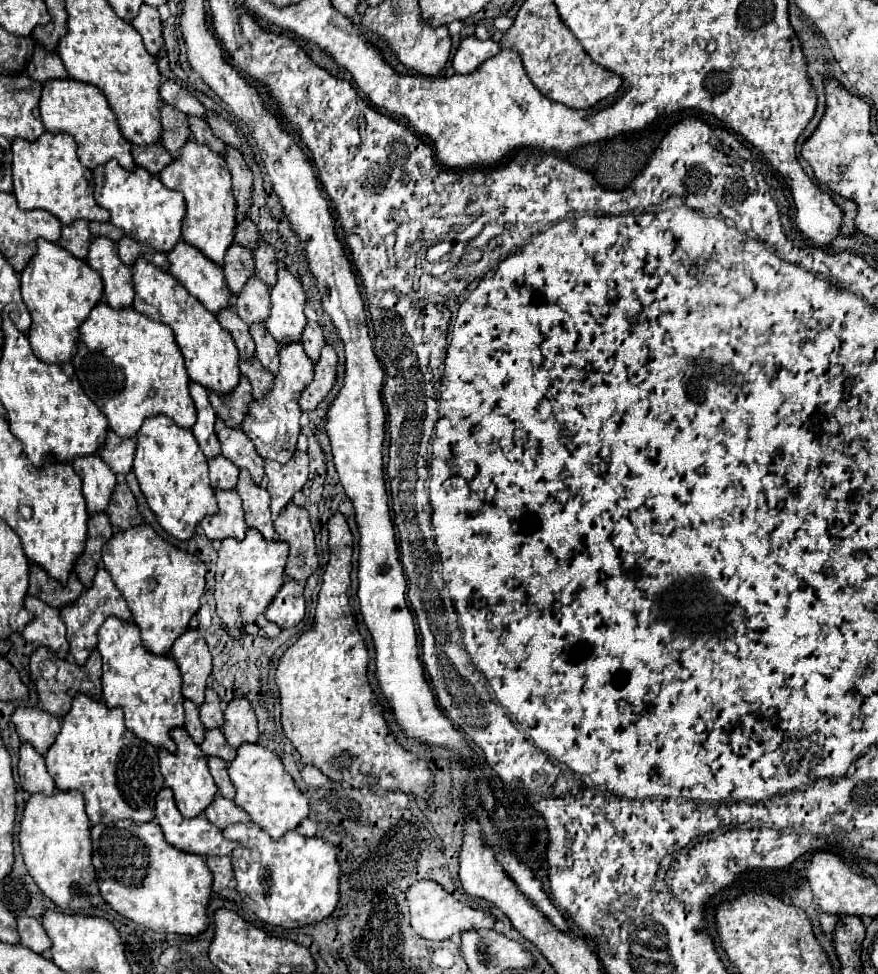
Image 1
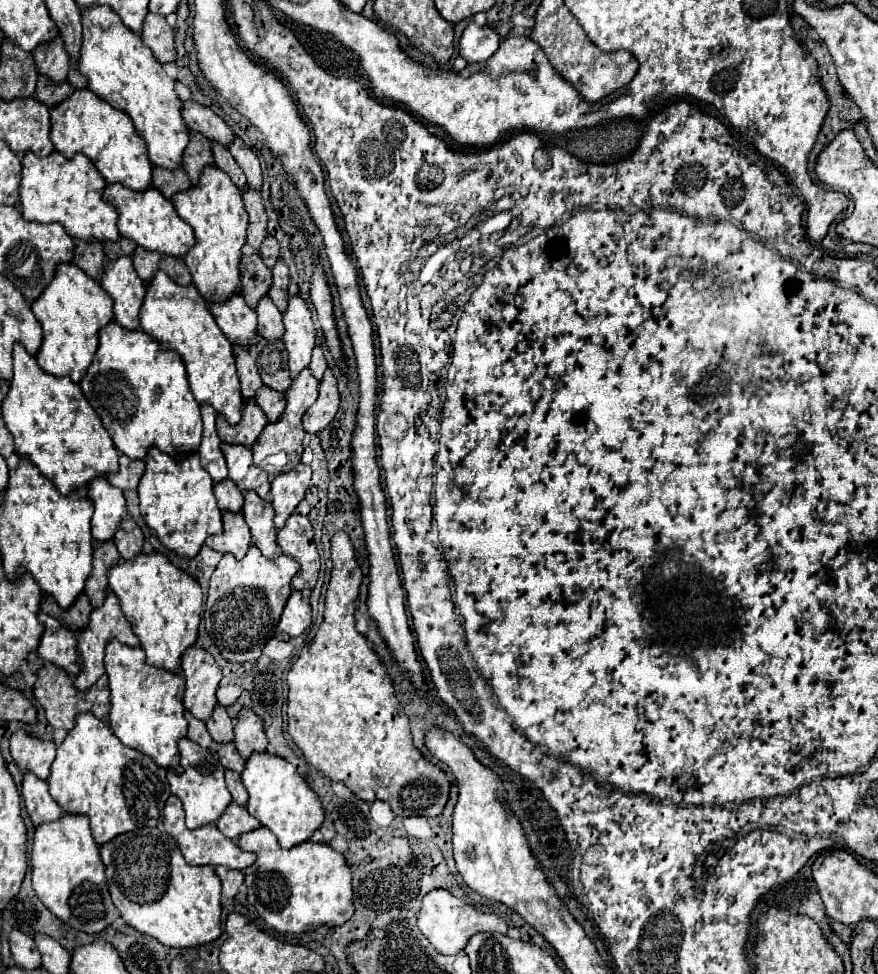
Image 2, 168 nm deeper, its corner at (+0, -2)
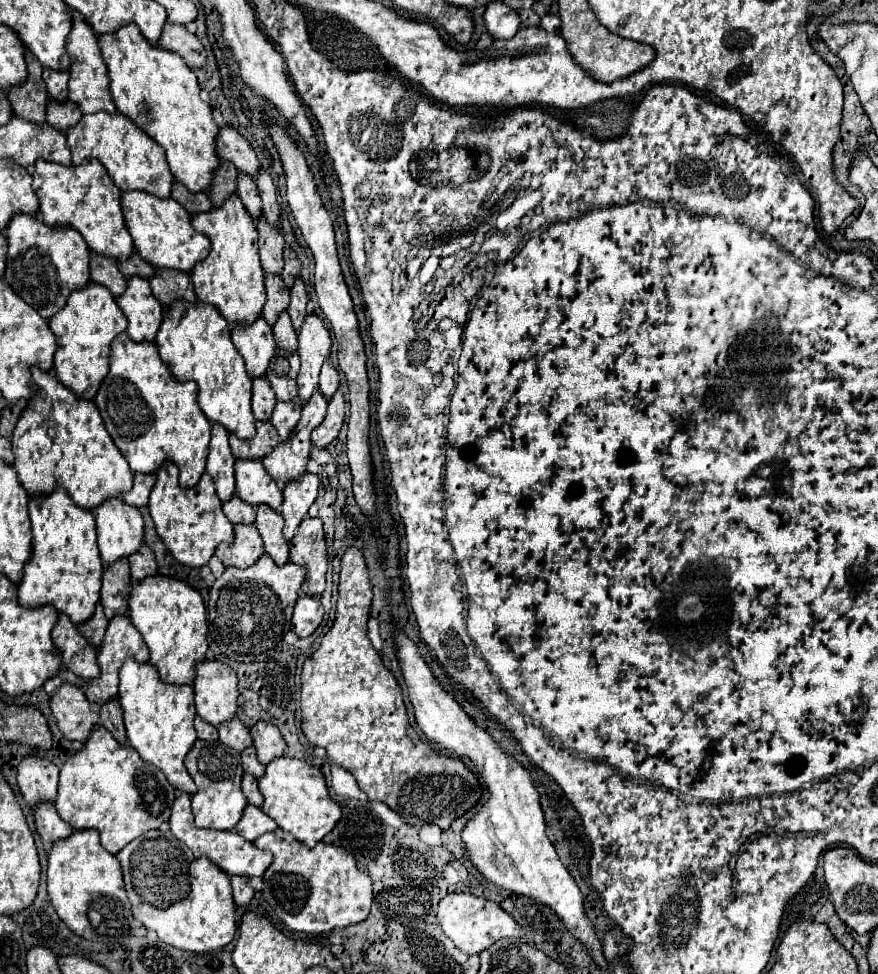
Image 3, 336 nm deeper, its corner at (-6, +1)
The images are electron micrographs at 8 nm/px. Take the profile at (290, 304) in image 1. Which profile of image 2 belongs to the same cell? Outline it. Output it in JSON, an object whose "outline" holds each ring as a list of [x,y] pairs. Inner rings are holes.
{"outline":[[[301,296],[289,298],[289,308],[283,312],[283,324],[283,344],[289,352],[289,370],[291,376],[297,376],[297,372],[309,368],[311,352],[315,348],[317,338],[309,306]]]}

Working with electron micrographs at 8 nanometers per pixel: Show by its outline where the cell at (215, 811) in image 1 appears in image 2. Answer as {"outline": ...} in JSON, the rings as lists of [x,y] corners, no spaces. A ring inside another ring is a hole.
{"outline":[[[229,804],[225,814],[221,816],[221,820],[217,822],[217,828],[231,840],[237,840],[245,832],[257,830],[259,826],[261,824],[247,812],[247,808],[237,806],[237,804]]]}

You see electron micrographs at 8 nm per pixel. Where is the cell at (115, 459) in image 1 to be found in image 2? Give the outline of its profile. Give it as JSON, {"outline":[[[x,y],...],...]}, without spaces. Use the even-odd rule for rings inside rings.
{"outline":[[[121,456],[121,464],[119,464],[119,472],[117,474],[109,474],[109,484],[121,490],[135,490],[139,486],[139,480],[143,476],[145,464],[143,460],[131,460],[127,456]]]}

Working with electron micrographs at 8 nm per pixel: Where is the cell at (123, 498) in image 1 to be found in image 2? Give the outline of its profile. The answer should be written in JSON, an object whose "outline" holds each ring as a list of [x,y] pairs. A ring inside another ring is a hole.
{"outline":[[[125,516],[113,542],[115,542],[123,560],[133,560],[137,554],[143,552],[143,532],[131,516]]]}

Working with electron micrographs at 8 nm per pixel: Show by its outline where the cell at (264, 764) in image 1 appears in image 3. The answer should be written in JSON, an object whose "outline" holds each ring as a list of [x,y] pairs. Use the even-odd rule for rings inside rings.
{"outline":[[[275,757],[267,767],[265,775],[257,779],[259,791],[265,797],[263,813],[267,813],[275,823],[291,833],[299,843],[315,847],[341,819],[339,805],[329,797],[325,777],[319,769],[311,767],[305,761],[291,757]]]}

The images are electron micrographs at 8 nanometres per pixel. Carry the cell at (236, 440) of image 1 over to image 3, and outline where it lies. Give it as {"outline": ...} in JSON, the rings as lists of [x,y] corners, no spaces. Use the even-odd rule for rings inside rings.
{"outline":[[[237,459],[235,461],[235,489],[237,495],[251,503],[267,503],[271,509],[277,509],[283,501],[281,487],[267,475],[263,463],[257,459]]]}

